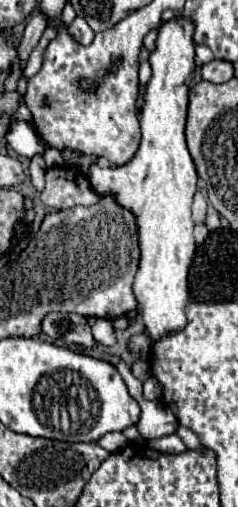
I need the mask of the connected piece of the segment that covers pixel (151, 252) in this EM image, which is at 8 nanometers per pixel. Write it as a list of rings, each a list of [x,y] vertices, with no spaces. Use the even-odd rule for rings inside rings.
[[[185,16],[171,18],[163,22],[159,28],[155,50],[149,56],[151,64],[151,80],[147,82],[145,92],[145,104],[141,108],[141,132],[143,140],[141,146],[131,162],[119,168],[99,168],[91,166],[91,186],[103,196],[103,194],[115,194],[117,202],[137,216],[139,226],[139,246],[141,246],[141,264],[139,272],[133,282],[135,296],[141,306],[145,332],[157,340],[159,336],[167,332],[175,332],[183,328],[187,322],[185,318],[185,304],[187,304],[187,274],[189,266],[195,254],[195,240],[193,240],[193,220],[191,220],[191,202],[197,188],[197,172],[195,164],[189,156],[187,144],[185,144],[185,118],[187,118],[187,106],[189,106],[189,76],[195,72],[195,42],[193,42],[195,24],[193,20]]]

